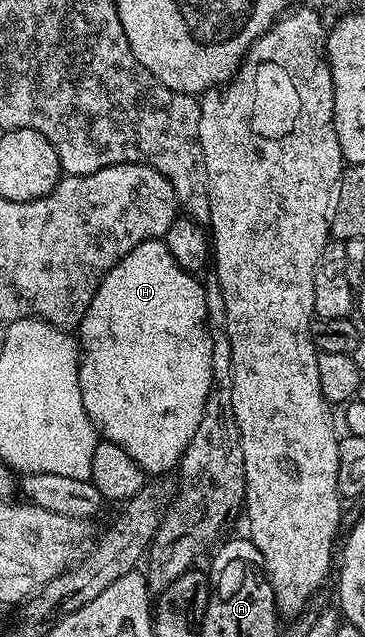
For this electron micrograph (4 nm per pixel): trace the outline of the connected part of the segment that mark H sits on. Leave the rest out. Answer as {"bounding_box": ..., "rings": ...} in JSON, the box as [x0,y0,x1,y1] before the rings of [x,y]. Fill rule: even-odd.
{"bounding_box":[77,239,213,478],"rings":[[[162,239],[141,242],[117,266],[103,276],[93,294],[93,302],[89,302],[89,310],[85,310],[85,318],[77,329],[77,343],[81,349],[79,362],[79,385],[81,386],[81,402],[91,419],[91,425],[102,439],[113,442],[141,466],[148,477],[159,478],[170,470],[178,469],[179,459],[185,454],[189,442],[193,442],[193,434],[197,434],[197,426],[201,423],[201,414],[205,410],[205,398],[209,398],[209,390],[213,382],[213,342],[211,329],[207,323],[207,290],[202,283],[198,284],[196,277],[190,272],[181,270],[177,262],[173,262],[173,254],[169,254]]]}

